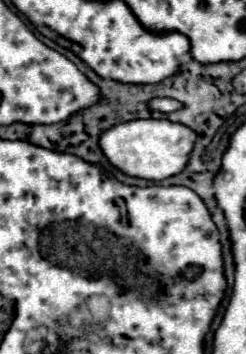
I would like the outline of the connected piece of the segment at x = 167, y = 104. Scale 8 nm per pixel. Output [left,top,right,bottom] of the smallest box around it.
[148,98,180,114]

